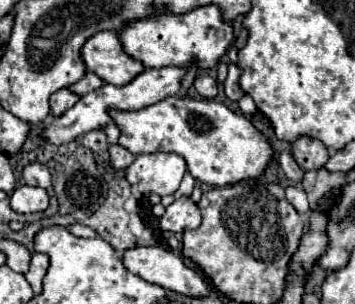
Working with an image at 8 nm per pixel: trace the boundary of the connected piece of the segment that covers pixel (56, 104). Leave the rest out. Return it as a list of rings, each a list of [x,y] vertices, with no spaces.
[[[61,89],[57,93],[51,95],[51,115],[53,117],[61,117],[67,109],[71,109],[75,103],[79,101],[77,95],[73,95],[71,91],[67,89]]]

